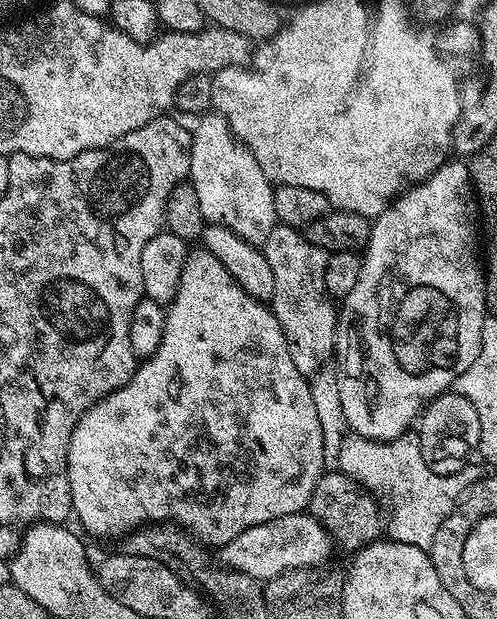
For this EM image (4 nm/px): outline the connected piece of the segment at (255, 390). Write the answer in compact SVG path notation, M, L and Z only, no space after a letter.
M196 249L196 253L195 250L188 252L175 297L171 304L166 306L165 331L161 335L157 351L152 357L138 362L135 374L129 379L129 383L125 383L125 387L113 391L88 409L69 439L67 478L71 492L71 508L74 516L79 516L84 534L92 533L95 537L119 539L152 523L174 523L198 538L204 546L218 547L229 543L229 539L237 539L241 531L257 527L257 523L281 519L281 515L304 512L311 504L313 487L317 487L317 483L323 478L325 470L321 419L317 419L317 407L313 407L308 378L301 371L297 371L275 312L270 304L250 297L237 283L237 279L233 279L233 275L229 275L229 271L221 267L221 262L213 259L208 249Z

